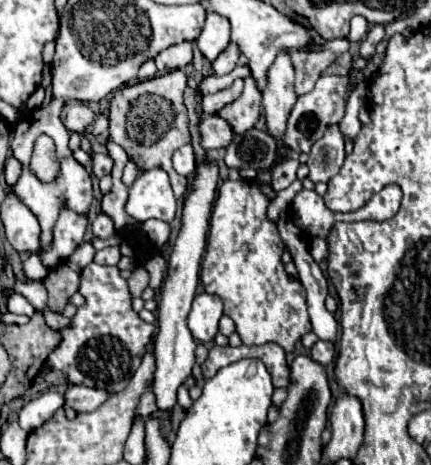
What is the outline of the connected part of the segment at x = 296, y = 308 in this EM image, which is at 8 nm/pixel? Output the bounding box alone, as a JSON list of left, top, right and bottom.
[200,179,312,353]

